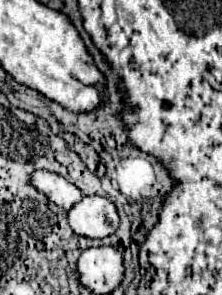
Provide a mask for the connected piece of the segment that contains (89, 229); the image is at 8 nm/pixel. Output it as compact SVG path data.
M84 196L68 210L68 224L78 236L106 238L118 228L118 212L108 198Z

